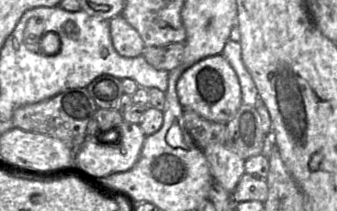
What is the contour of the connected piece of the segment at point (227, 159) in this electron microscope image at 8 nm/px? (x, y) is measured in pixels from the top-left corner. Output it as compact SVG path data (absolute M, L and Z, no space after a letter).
M224 144L209 145L202 151L209 163L214 182L233 193L245 173L245 160Z

